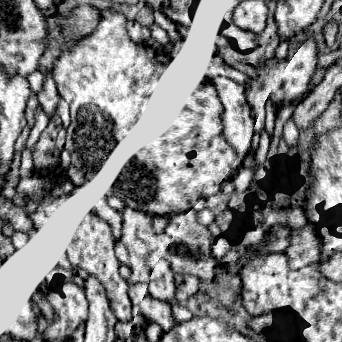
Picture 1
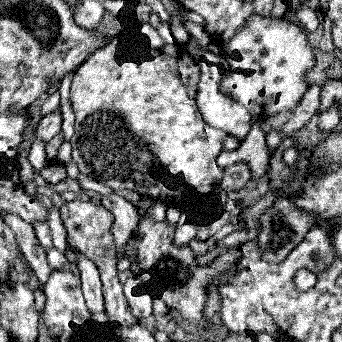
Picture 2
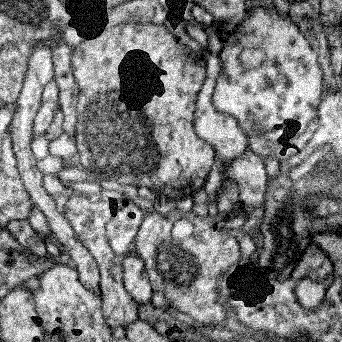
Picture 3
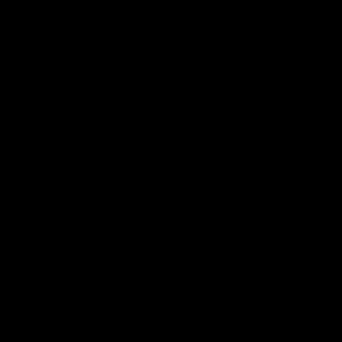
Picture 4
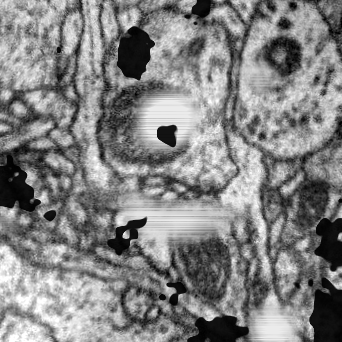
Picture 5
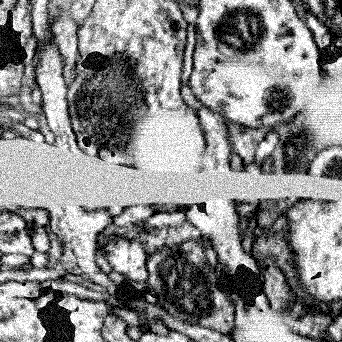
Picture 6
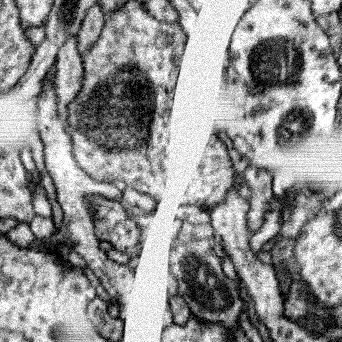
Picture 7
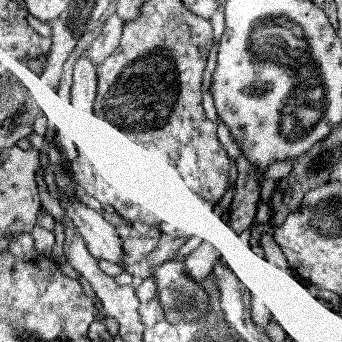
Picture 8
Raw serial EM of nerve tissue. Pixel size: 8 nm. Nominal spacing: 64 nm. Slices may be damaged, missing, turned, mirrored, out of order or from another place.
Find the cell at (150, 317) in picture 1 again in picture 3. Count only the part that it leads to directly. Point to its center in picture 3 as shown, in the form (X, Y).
(145, 338)

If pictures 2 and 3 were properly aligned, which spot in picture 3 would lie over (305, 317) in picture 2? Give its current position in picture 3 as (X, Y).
(312, 331)

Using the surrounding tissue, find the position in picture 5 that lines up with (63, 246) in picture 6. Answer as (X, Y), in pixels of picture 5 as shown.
(89, 206)

